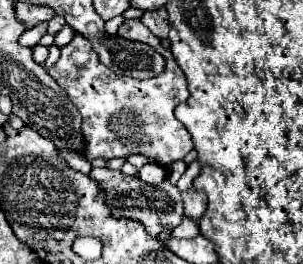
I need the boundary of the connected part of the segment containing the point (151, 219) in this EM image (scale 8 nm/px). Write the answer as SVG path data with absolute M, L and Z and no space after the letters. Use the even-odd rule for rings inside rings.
M92 169L90 177L106 193L106 205L110 207L114 217L126 217L126 219L142 221L142 225L146 227L146 233L152 237L158 237L158 233L162 233L162 231L174 229L184 219L182 195L180 195L178 187L172 185L170 181L164 181L156 187L150 187L150 185L142 183L140 179L122 177L120 171L110 171L110 169Z

